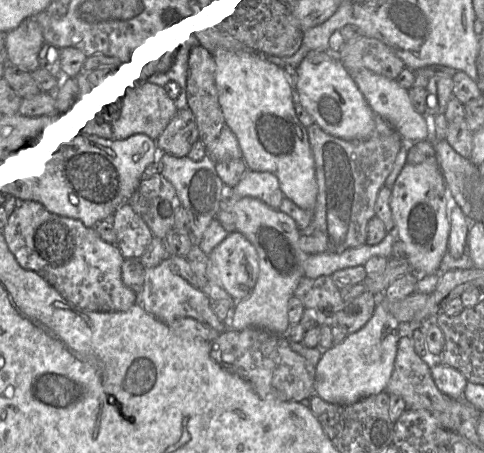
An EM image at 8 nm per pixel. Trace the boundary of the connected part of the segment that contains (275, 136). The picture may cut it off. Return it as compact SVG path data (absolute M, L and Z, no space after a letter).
M217 47L213 56L218 101L225 125L236 136L247 168L276 175L284 196L311 213L317 198L315 165L307 128L295 113L291 74L248 50Z

